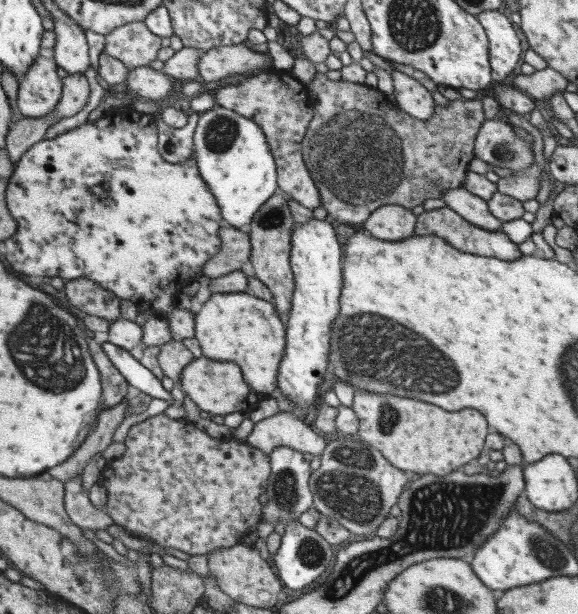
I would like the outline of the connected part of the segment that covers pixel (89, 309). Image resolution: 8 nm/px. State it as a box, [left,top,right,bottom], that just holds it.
[61,277,120,322]

